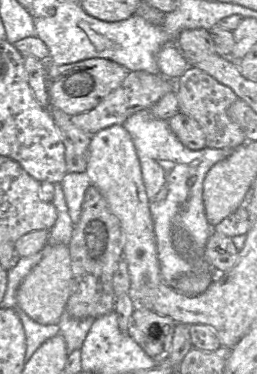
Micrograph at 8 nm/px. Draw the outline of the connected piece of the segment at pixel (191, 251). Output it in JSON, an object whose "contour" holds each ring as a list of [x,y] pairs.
{"contour":[[[149,109],[132,114],[124,121],[123,126],[132,138],[140,161],[142,178],[153,219],[157,256],[163,283],[173,287],[176,279],[183,274],[214,270],[205,257],[206,243],[210,237],[212,227],[205,214],[203,182],[211,167],[228,157],[232,149],[206,147],[197,151],[190,150],[171,131],[168,122],[155,118]]]}

